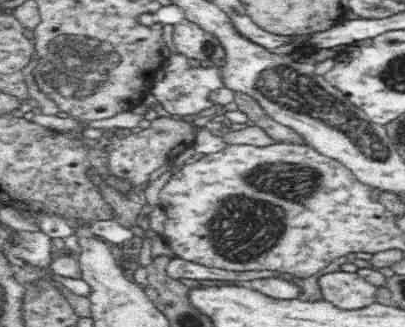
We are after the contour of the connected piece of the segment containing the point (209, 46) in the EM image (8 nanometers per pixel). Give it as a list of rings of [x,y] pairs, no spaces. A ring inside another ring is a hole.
[[[182,19],[173,25],[173,29],[172,42],[178,52],[186,58],[213,62],[222,61],[225,58],[225,50],[218,37],[197,24]]]

